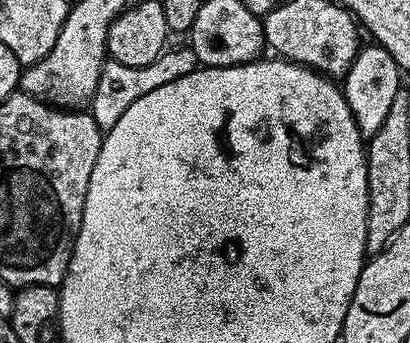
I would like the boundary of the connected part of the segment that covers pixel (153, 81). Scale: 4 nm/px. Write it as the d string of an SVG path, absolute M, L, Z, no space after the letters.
M192 47L184 48L170 48L143 67L127 67L127 63L119 63L112 59L106 60L91 102L91 112L97 126L102 131L108 131L111 127L115 127L115 123L119 123L119 115L123 115L123 111L127 111L127 107L135 103L135 99L143 99L143 95L155 91L155 87L163 87L163 83L171 83L171 79L191 75L191 71L199 67L199 62Z

